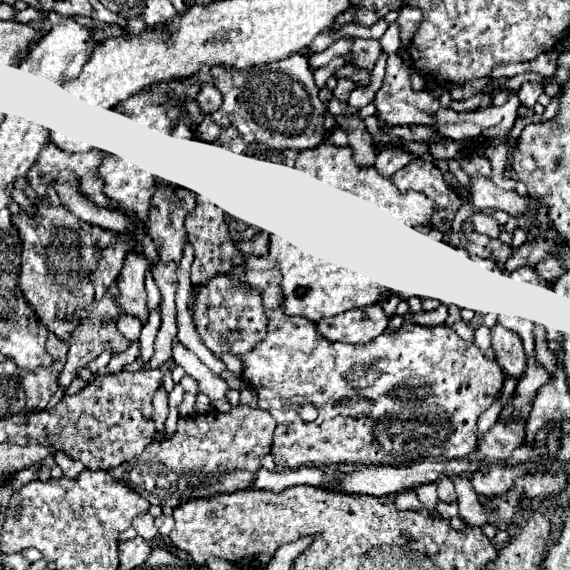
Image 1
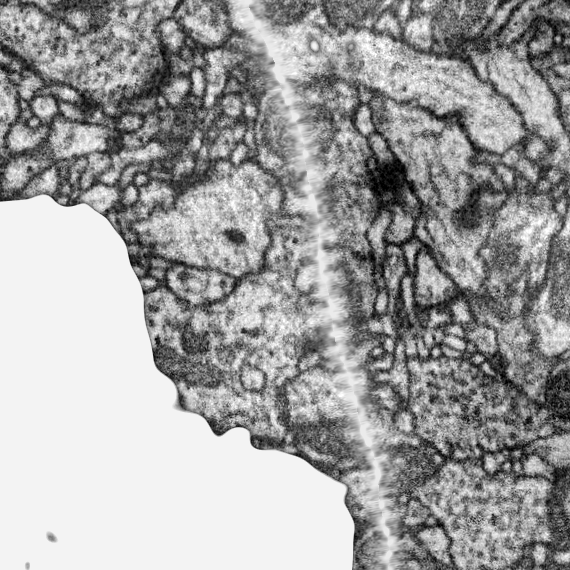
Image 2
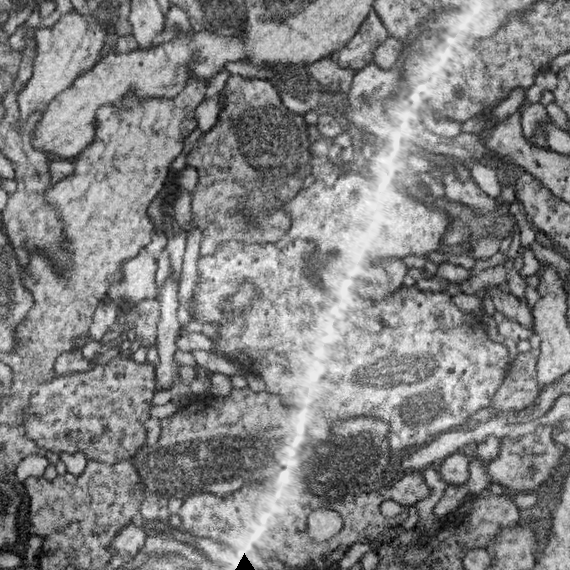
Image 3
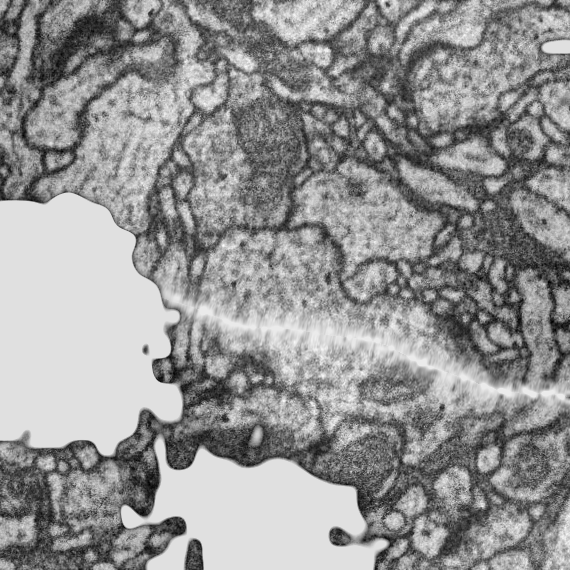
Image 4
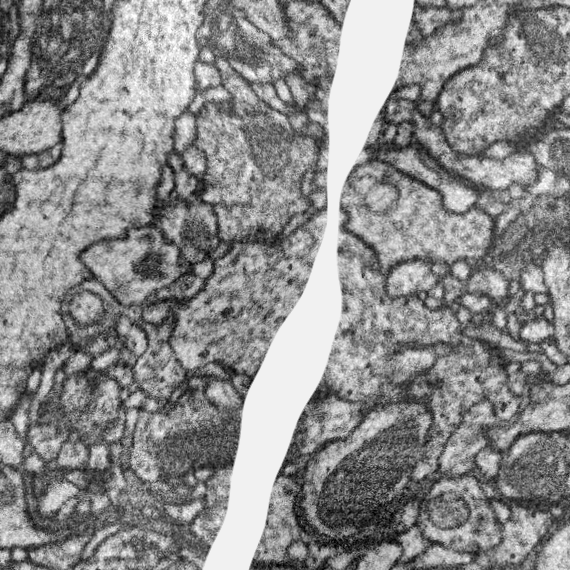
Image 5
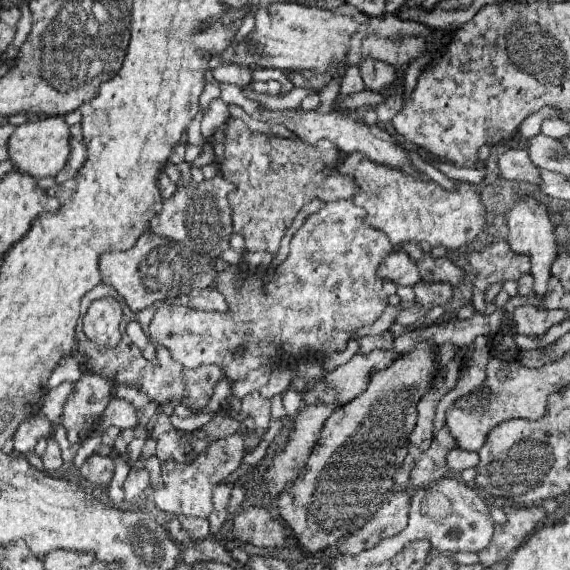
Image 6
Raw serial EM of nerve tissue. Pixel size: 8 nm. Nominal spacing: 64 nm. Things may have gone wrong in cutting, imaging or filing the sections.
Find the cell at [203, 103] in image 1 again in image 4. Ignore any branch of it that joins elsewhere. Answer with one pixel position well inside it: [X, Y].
[207, 99]

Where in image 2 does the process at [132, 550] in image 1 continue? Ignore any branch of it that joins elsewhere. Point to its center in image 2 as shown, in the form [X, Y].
[433, 539]

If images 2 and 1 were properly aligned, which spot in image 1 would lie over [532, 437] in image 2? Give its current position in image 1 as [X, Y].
[33, 445]

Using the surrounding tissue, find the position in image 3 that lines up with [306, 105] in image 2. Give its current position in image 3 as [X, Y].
[257, 105]

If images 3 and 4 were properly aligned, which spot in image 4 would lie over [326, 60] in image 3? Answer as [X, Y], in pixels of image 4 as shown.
[323, 48]

